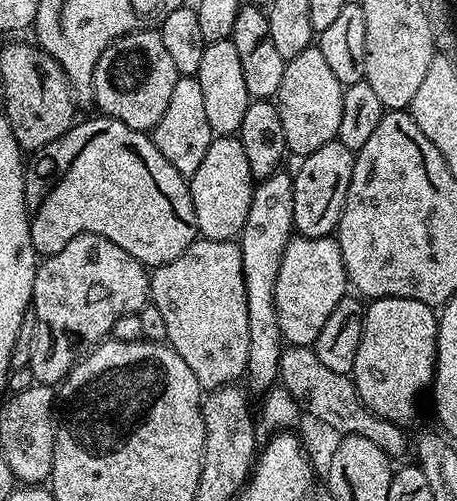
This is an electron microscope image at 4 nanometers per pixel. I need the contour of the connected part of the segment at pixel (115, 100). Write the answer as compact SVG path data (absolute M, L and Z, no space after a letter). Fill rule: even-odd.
M157 28L141 29L117 37L100 55L94 68L93 104L98 104L105 116L116 119L133 129L152 131L168 108L172 87L179 73L164 48L164 39Z

